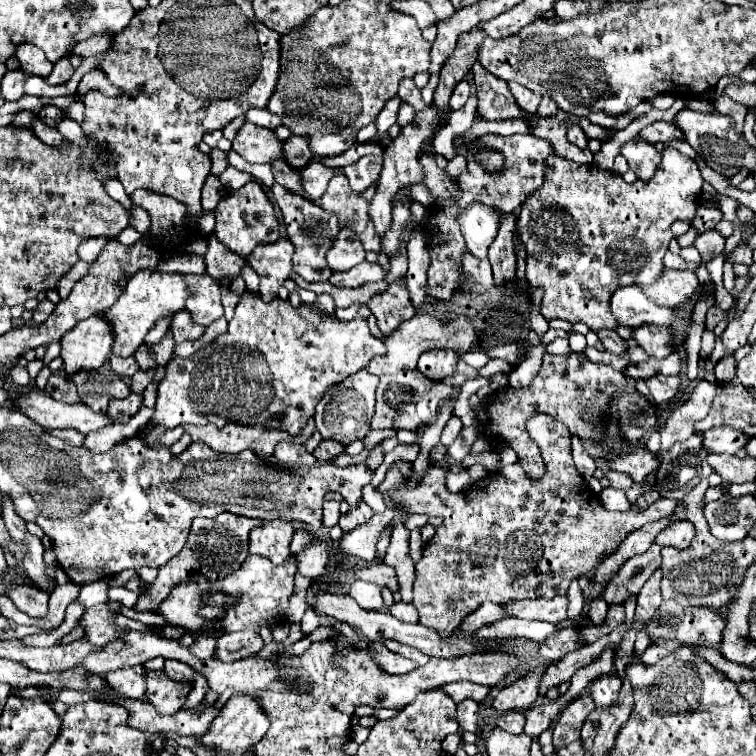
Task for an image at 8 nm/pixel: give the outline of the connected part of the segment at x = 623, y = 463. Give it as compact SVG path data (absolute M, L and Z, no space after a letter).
M635 448L631 454L627 454L623 460L615 460L609 464L613 470L629 474L633 478L633 482L643 484L645 478L653 472L657 472L659 462L645 450L645 448Z

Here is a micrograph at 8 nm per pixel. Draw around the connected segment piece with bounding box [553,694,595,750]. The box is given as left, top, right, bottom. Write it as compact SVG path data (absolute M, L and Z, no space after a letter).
M583 694L583 696L577 696L573 700L573 704L569 704L559 714L559 720L555 720L555 724L553 724L553 746L555 746L555 750L571 744L573 740L579 740L582 726L588 715L593 712L593 708L595 708L595 704L593 704L591 696Z

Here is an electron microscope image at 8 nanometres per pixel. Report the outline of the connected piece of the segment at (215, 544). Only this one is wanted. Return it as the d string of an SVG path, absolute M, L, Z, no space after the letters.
M221 512L217 518L195 518L183 550L175 558L171 558L165 566L159 568L157 580L153 584L149 584L149 590L143 596L139 596L135 610L141 610L141 612L143 610L157 610L159 604L169 596L169 592L175 584L199 580L199 576L203 572L231 574L235 570L239 570L243 560L247 560L247 556L249 556L249 550L247 550L249 532L255 526L261 526L261 520L251 520L251 518L235 516L229 512Z

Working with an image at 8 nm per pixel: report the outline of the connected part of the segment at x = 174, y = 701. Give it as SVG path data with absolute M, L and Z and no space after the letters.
M163 670L145 674L147 674L147 700L157 708L157 712L171 714L185 706L187 692L191 692L193 682L173 682L165 676Z

